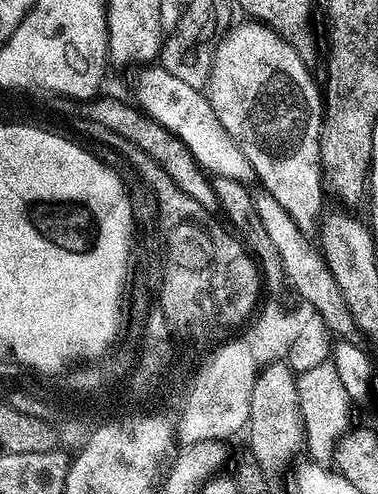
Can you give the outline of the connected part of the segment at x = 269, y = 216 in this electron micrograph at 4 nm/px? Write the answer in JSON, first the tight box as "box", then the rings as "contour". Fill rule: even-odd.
{"box":[255,191,357,339],"contour":[[[266,191],[260,192],[255,197],[255,206],[257,215],[261,215],[261,223],[264,224],[265,231],[269,231],[269,240],[273,243],[273,247],[277,247],[277,255],[281,255],[286,284],[292,285],[299,292],[298,300],[308,301],[317,307],[331,335],[339,339],[354,338],[353,335],[357,333],[355,320],[349,307],[345,307],[341,287],[337,287],[337,279],[333,279],[333,271],[329,271],[327,261],[317,248],[316,242],[312,238],[312,242],[307,238],[310,236],[304,229],[297,227],[297,223],[293,223],[289,211],[285,211],[285,207],[281,207],[281,203],[277,203],[277,199],[273,199]]]}

